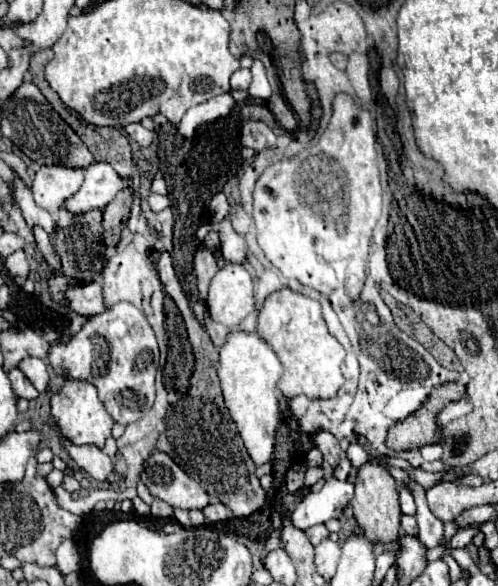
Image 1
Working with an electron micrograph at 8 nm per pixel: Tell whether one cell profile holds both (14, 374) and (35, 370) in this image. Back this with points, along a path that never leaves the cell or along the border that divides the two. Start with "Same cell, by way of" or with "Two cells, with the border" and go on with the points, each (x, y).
Two cells, with the border (18, 367), (28, 377), (28, 380), (30, 380), (30, 382), (34, 385), (34, 388), (36, 388), (36, 390), (38, 390), (39, 393)

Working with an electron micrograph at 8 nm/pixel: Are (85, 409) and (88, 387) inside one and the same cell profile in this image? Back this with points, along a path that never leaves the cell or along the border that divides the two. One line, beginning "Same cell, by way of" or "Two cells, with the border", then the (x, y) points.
Same cell, by way of (86, 407)

